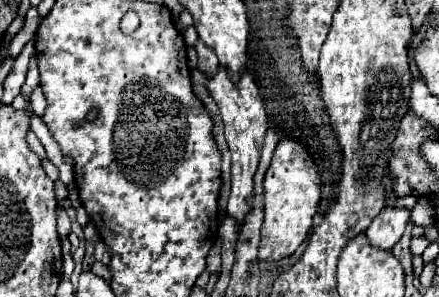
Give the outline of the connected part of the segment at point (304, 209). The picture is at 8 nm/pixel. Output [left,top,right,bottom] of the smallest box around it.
[258,139,320,261]

